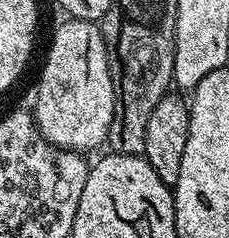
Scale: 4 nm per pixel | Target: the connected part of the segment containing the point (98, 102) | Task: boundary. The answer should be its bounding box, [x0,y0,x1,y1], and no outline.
[34,18,118,154]

